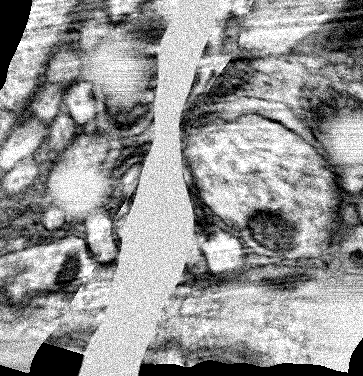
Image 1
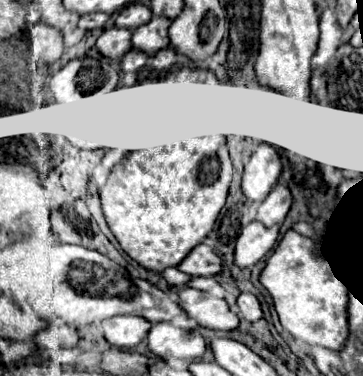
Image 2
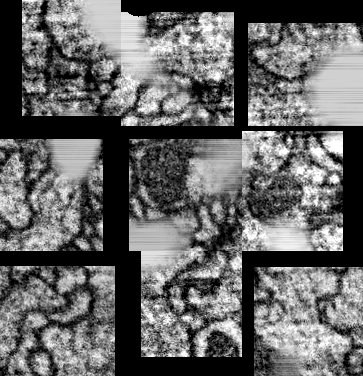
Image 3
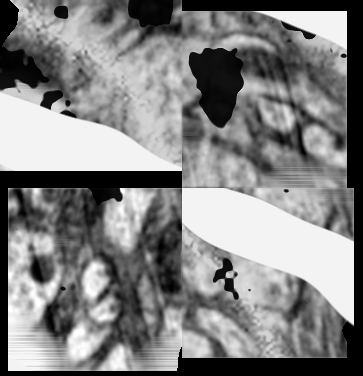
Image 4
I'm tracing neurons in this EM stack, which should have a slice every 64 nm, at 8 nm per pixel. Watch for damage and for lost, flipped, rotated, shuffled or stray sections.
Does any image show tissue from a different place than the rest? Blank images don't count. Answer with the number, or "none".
3

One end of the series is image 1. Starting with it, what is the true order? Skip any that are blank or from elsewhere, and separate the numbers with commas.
1, 2, 4

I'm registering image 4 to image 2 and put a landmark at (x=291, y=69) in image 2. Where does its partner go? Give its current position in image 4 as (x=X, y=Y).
(x=124, y=239)

